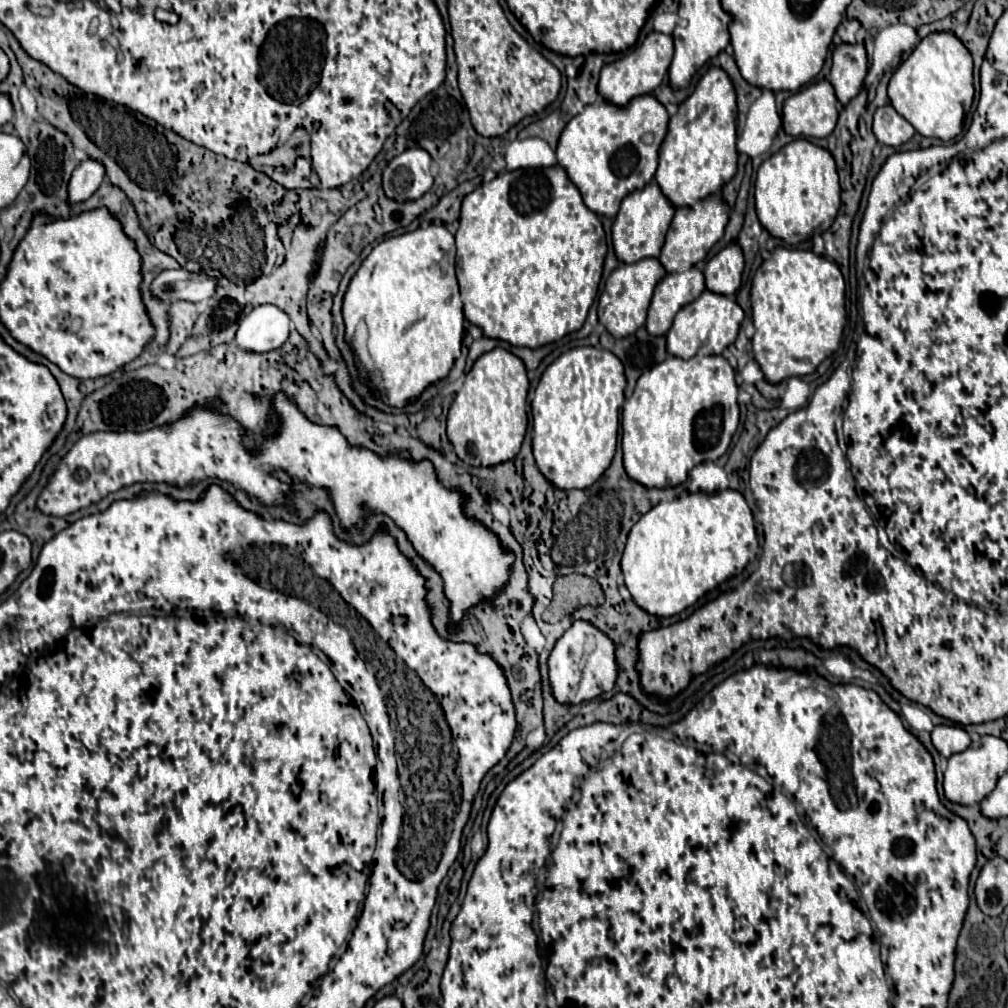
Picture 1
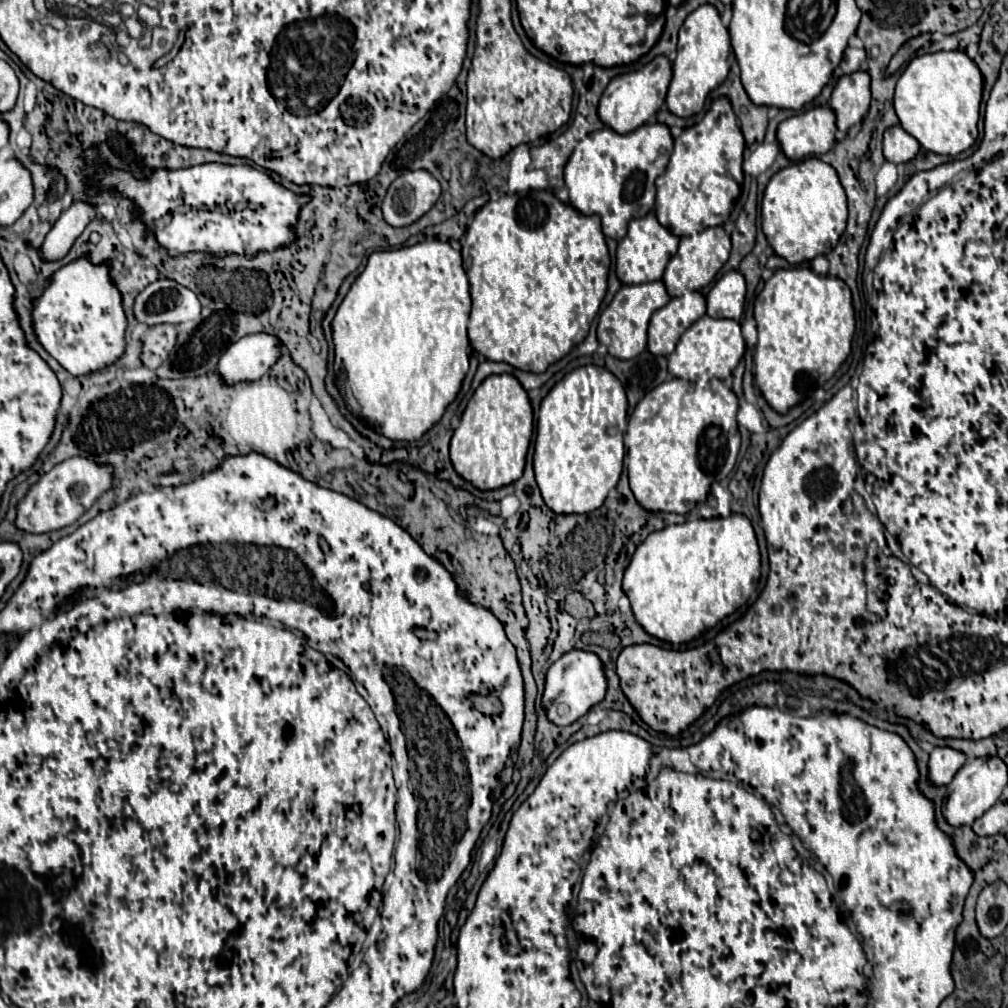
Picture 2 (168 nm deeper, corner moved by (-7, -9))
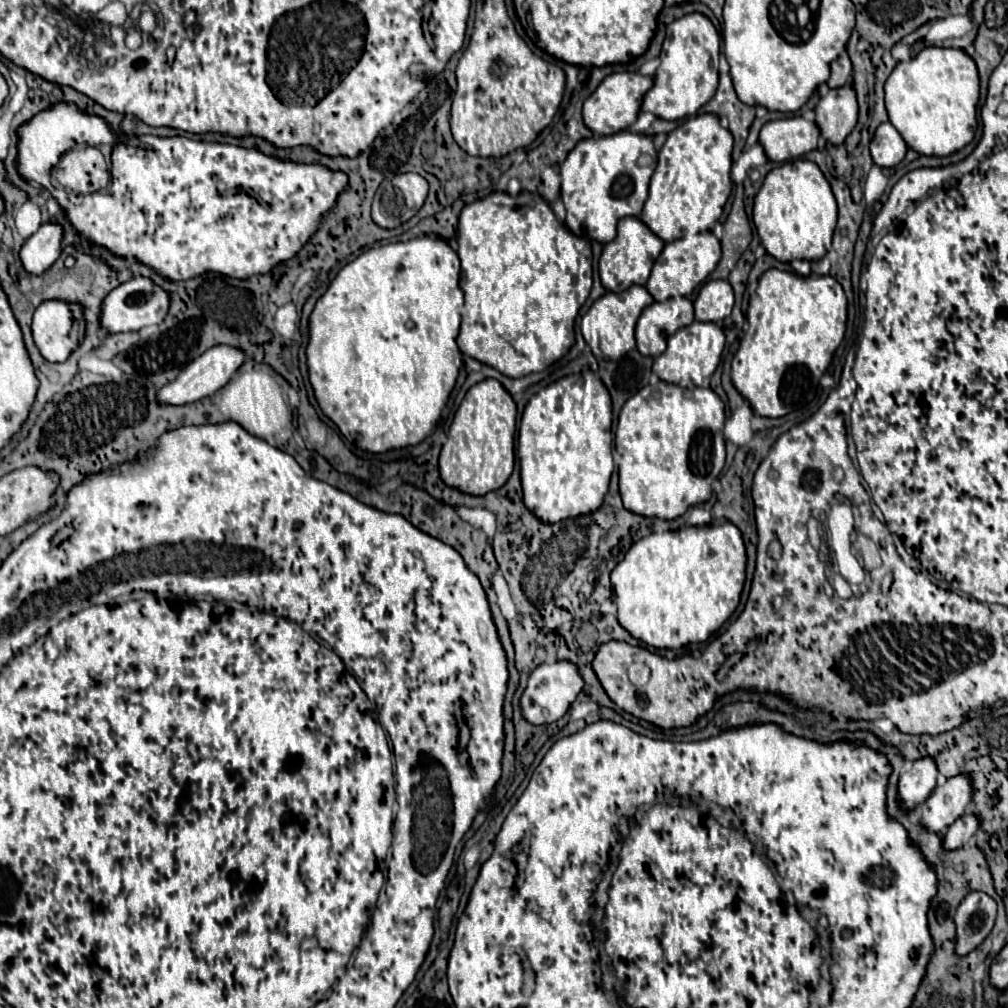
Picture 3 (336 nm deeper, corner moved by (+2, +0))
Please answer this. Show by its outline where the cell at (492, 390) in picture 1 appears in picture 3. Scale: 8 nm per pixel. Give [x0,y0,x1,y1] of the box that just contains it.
[439,378,517,496]

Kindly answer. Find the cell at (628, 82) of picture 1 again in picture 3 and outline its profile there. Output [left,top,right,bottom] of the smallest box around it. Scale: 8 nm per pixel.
[583,72,653,134]

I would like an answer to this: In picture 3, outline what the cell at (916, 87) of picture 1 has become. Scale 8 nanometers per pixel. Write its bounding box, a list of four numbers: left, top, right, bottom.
[885,46,979,156]

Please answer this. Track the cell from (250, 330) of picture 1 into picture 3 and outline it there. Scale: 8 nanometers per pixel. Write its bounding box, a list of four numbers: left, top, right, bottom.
[157,344,247,404]

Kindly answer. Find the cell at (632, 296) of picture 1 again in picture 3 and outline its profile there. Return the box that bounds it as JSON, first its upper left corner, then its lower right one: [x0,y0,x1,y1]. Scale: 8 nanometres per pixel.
[581,284,653,360]

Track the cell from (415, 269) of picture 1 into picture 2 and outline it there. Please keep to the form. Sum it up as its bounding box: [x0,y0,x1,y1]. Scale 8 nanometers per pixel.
[332,239,470,441]

